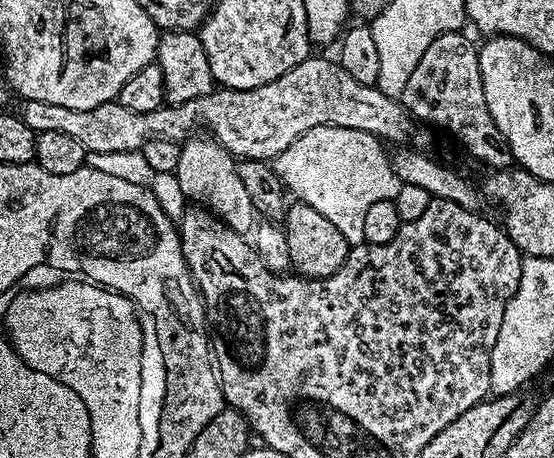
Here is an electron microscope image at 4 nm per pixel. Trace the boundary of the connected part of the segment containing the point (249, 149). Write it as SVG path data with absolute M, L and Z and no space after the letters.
M309 57L266 85L254 89L220 87L194 101L159 107L154 113L134 113L118 101L94 105L94 109L66 109L66 105L50 105L33 99L23 100L19 105L20 119L32 131L67 133L83 145L85 152L102 154L139 151L151 139L184 141L195 136L203 123L212 130L211 138L240 159L275 160L298 137L315 127L358 129L375 135L385 144L404 145L407 139L413 139L416 142L413 144L420 149L427 148L428 143L427 133L416 131L417 120L399 98L380 90L379 86L354 81L335 58Z

